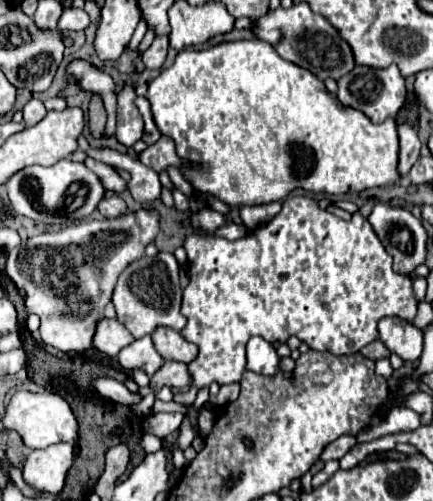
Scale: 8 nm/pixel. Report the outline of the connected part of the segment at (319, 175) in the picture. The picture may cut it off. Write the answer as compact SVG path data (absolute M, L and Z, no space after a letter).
M257 38L237 40L237 42L221 42L221 44L205 48L205 50L183 50L183 52L179 52L173 66L161 70L157 80L155 78L151 80L145 98L151 104L151 112L153 112L155 124L161 130L161 134L167 134L175 140L177 154L181 158L187 158L191 162L201 164L201 170L185 170L185 176L193 184L193 188L199 190L199 192L209 192L209 194L217 196L219 200L223 200L231 206L257 206L257 204L273 202L273 200L283 200L293 188L299 188L299 186L303 190L311 190L313 194L321 194L321 192L323 194L347 194L347 192L361 192L361 190L367 190L367 188L395 184L399 180L399 174L397 174L399 140L397 140L395 120L387 118L381 124L373 124L359 110L341 106L341 102L331 92L327 92L325 84L315 74L311 74L305 68L299 68L293 62L283 60L271 44L257 40Z

